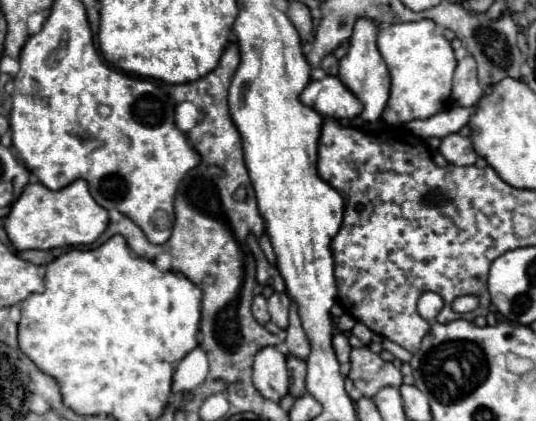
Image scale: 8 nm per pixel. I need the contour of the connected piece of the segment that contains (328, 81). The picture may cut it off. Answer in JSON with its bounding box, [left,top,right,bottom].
[301,75,363,119]

